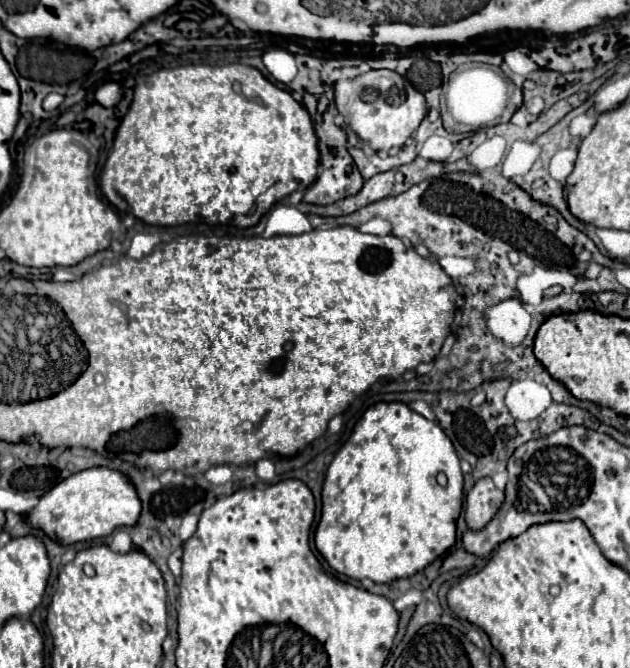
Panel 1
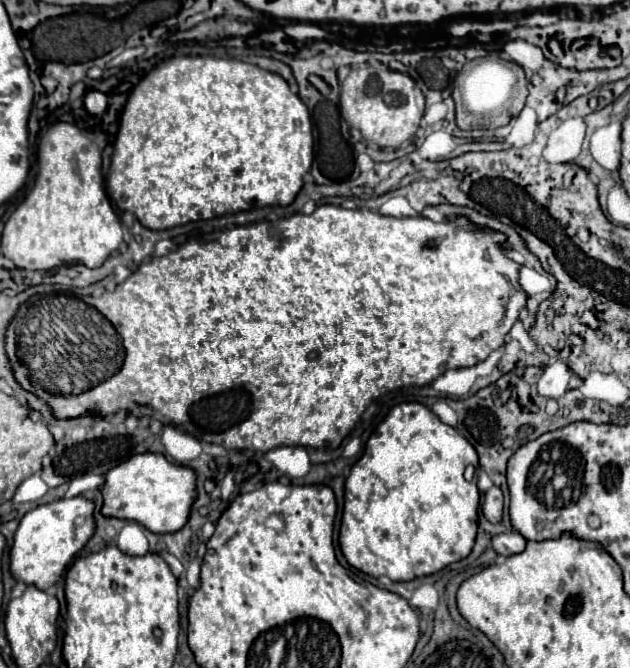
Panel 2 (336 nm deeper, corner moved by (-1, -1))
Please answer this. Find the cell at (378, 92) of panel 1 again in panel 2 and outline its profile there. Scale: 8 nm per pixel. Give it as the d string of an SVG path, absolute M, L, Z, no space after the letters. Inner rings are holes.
M366 67L350 71L350 75L342 81L340 111L344 121L350 127L360 129L366 141L372 141L380 147L398 149L418 131L424 113L424 99L420 89L408 75L392 69Z

